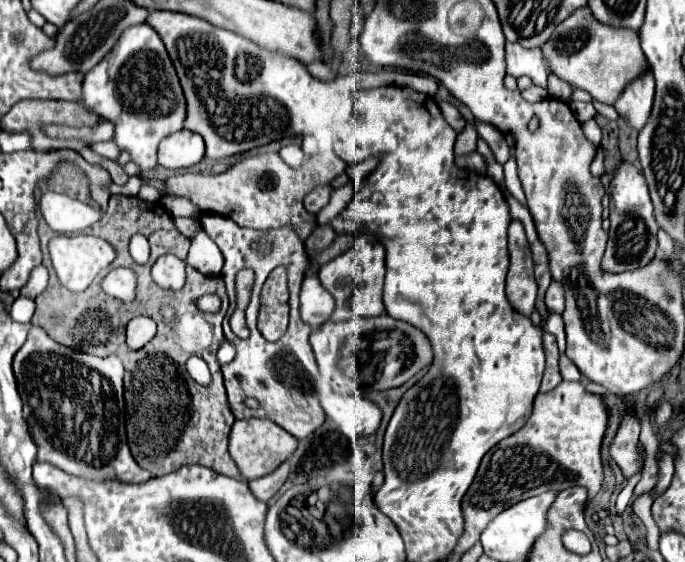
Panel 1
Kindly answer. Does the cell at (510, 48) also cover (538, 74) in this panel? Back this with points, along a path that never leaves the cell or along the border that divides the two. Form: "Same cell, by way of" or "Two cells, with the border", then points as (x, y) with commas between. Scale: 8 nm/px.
Same cell, by way of (524, 59)

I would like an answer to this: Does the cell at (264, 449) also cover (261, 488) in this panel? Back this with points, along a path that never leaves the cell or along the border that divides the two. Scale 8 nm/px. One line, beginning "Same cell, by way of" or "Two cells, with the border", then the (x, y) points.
Two cells, with the border (247, 481), (259, 479), (259, 477), (269, 475), (269, 473), (275, 471), (277, 467), (280, 467), (286, 460), (288, 460)

